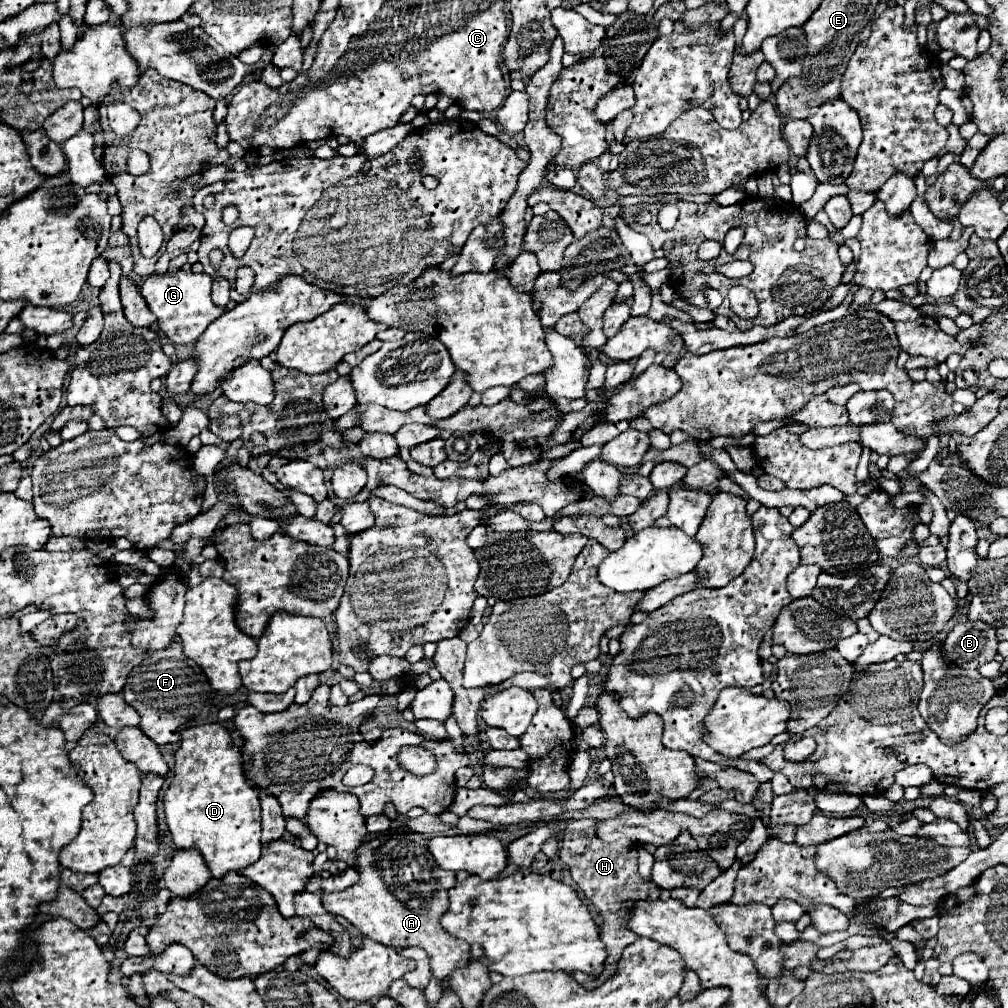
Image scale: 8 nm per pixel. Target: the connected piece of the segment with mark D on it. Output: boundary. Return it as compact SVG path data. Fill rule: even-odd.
M203 724L181 732L181 746L175 752L173 784L165 792L165 818L177 850L195 848L201 852L213 878L223 878L227 872L243 870L261 856L261 806L259 794L243 776L241 750L233 744L229 732L221 724Z

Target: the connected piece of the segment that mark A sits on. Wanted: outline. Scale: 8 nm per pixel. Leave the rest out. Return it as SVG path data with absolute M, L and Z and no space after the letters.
M383 834L375 840L365 842L359 852L357 852L357 872L359 872L359 882L343 892L333 892L333 894L323 894L323 906L327 912L335 916L347 918L365 938L371 938L379 944L393 946L397 950L403 950L407 946L419 946L423 948L429 958L431 958L431 968L435 978L439 980L443 990L449 990L449 976L457 968L465 968L471 962L471 948L459 940L453 938L443 926L441 926L441 916L447 912L447 892L455 886L455 872L443 872L441 868L435 868L435 860L431 860L431 852L427 852L427 840L409 840L399 834Z

